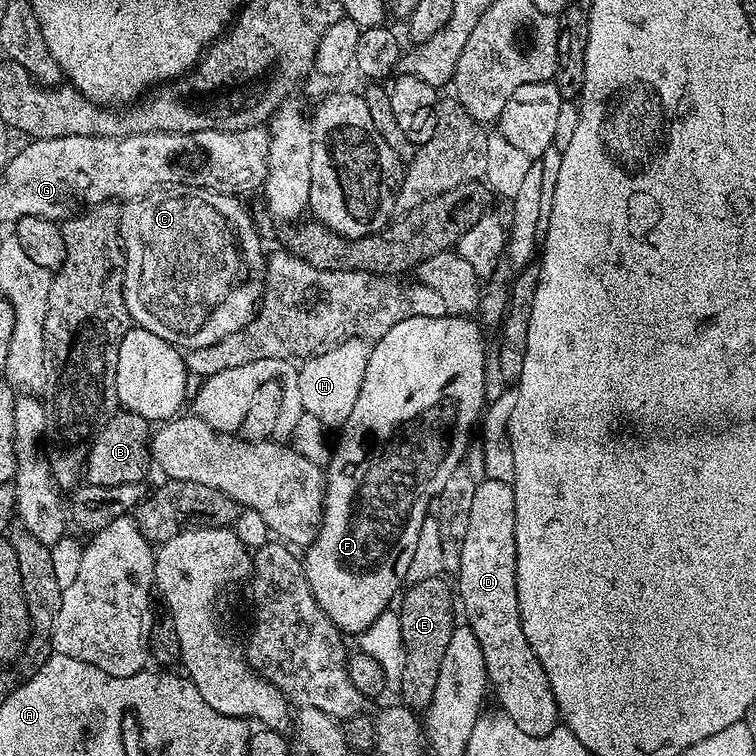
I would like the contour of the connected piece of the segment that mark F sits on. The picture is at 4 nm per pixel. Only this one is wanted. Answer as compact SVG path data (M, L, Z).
M439 316L438 318L406 318L406 322L398 322L398 326L390 326L382 338L372 344L370 362L366 362L366 378L362 382L362 390L358 390L358 402L354 402L354 410L350 410L350 418L339 429L340 437L334 440L331 459L326 465L324 482L324 517L316 535L316 541L309 544L303 553L302 561L305 576L309 580L310 590L326 615L344 634L365 632L381 614L389 611L392 599L405 587L410 570L410 562L414 559L418 538L422 526L430 516L430 509L440 495L447 478L454 473L456 467L464 460L464 451L468 448L468 435L477 427L485 410L486 376L490 372L490 352L484 349L484 332L475 324L472 316Z

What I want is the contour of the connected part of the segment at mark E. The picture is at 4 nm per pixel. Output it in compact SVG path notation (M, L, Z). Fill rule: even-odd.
M443 575L409 583L398 604L402 642L404 643L404 676L398 691L404 695L403 703L413 710L427 709L434 698L434 686L438 686L438 670L442 658L446 658L446 646L450 646L450 634L458 627L458 612L452 609L454 588L444 581Z

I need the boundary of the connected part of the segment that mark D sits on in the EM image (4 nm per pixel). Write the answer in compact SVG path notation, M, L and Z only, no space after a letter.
M487 478L477 483L469 526L459 548L458 600L464 603L462 616L468 619L465 620L466 627L474 630L474 638L478 638L478 646L482 646L488 683L491 691L496 691L499 711L512 720L517 733L548 738L557 731L560 711L554 702L550 682L546 682L546 670L542 670L542 662L534 658L534 650L530 650L530 642L526 642L526 634L522 634L522 618L518 614L514 490L511 483Z

